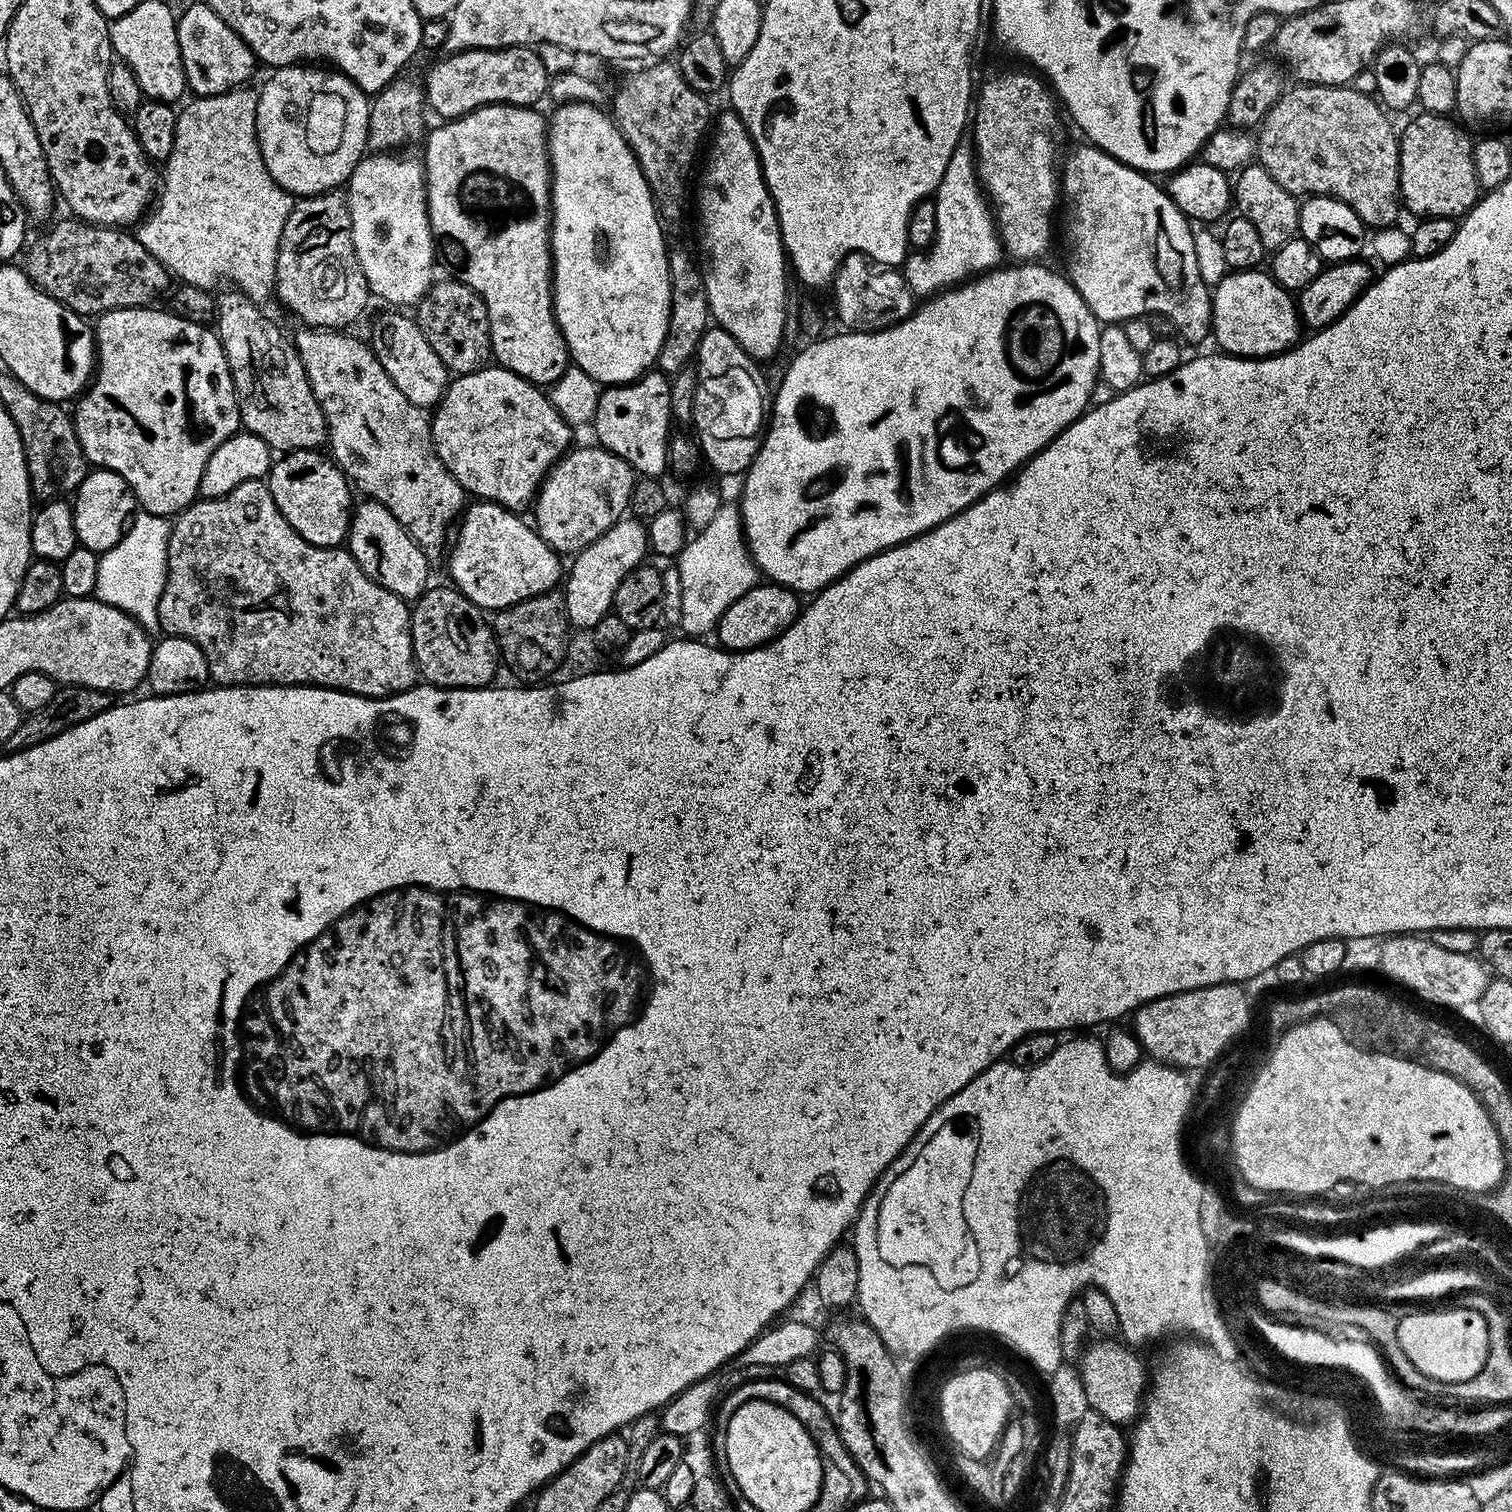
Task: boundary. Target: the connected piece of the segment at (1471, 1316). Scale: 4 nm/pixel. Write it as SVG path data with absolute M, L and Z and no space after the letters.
M1448 1308L1445 1312L1412 1312L1409 1316L1399 1317L1396 1329L1400 1351L1406 1354L1406 1358L1410 1358L1415 1368L1432 1380L1462 1382L1474 1378L1474 1374L1482 1370L1488 1357L1490 1324L1485 1313L1472 1308Z

